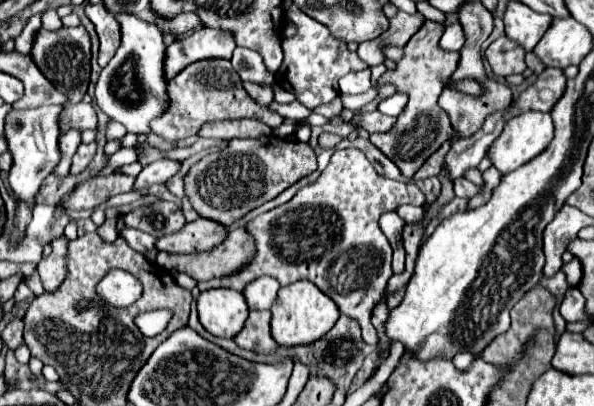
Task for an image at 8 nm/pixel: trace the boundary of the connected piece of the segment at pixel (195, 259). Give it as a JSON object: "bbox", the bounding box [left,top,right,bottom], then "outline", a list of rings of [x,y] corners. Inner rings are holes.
{"bbox":[157,228,253,280],"outline":[[[235,228],[213,250],[197,254],[157,254],[157,264],[169,272],[185,272],[193,280],[211,280],[233,274],[253,256],[253,238],[243,228]]]}

